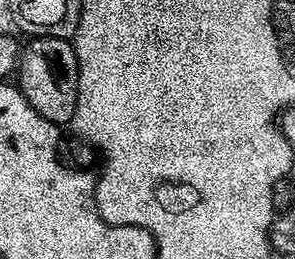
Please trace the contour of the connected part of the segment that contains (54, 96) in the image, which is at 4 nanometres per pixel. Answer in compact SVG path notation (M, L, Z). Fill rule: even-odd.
M38 36L27 41L22 48L18 65L20 93L46 118L57 126L71 125L78 102L78 62L71 43L53 36Z

